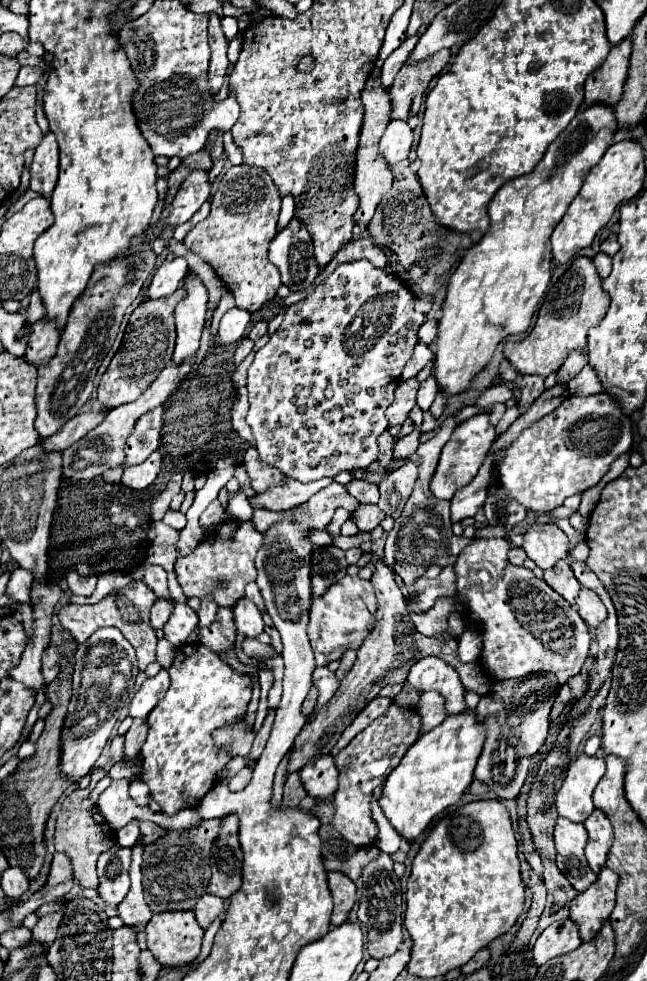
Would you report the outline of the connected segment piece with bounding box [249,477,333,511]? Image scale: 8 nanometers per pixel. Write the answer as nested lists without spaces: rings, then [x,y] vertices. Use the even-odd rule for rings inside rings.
[[[285,477],[283,483],[273,485],[263,493],[255,493],[255,497],[249,497],[249,501],[251,501],[251,505],[255,505],[259,509],[285,511],[285,509],[305,503],[311,495],[315,495],[317,491],[327,487],[331,481],[333,481],[331,477],[323,477],[323,479],[311,481],[311,483],[301,483],[297,479]]]

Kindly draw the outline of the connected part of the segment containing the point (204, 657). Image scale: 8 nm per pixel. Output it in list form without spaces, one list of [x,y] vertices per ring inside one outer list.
[[[201,643],[181,645],[175,653],[169,675],[171,675],[171,687],[167,695],[157,703],[157,707],[147,717],[149,735],[141,749],[141,767],[143,767],[141,781],[149,785],[151,797],[161,805],[163,813],[175,815],[181,809],[197,805],[217,783],[219,771],[223,771],[225,765],[231,761],[233,755],[229,751],[215,747],[211,731],[225,725],[233,725],[245,717],[253,683],[245,683],[245,675],[225,665],[211,649],[207,649]]]

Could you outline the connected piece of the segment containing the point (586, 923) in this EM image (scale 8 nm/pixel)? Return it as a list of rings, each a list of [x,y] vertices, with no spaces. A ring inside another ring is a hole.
[[[603,867],[597,875],[597,881],[579,893],[569,907],[569,919],[577,923],[579,937],[583,941],[591,941],[603,927],[603,921],[609,919],[615,907],[615,891],[619,877],[615,871]]]

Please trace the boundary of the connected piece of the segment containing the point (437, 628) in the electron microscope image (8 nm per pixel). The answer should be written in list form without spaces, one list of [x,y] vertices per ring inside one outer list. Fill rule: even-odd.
[[[440,597],[429,611],[419,613],[419,615],[414,613],[409,606],[407,610],[415,629],[423,635],[433,637],[441,631],[447,631],[449,613],[455,611],[455,601],[452,597]]]

